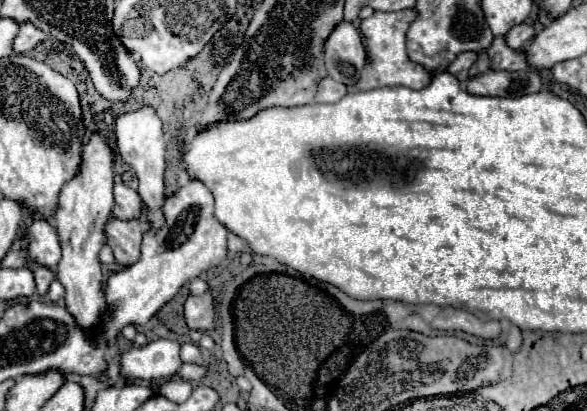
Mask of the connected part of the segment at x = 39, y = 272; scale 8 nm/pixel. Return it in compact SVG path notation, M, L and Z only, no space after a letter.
M35 265L33 267L33 273L35 273L35 283L37 283L37 293L43 297L47 295L47 289L51 285L51 281L55 279L55 275L51 273L49 267L43 267L43 265Z

